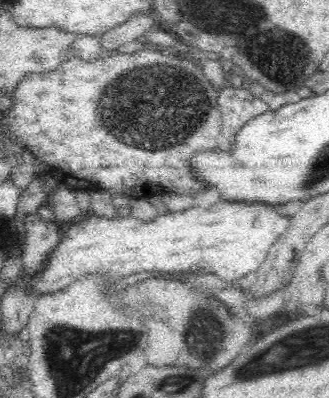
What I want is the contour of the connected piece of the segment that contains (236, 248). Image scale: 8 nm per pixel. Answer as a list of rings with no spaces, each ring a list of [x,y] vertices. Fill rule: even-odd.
[[[219,201],[209,209],[191,207],[187,211],[159,215],[149,223],[131,215],[109,219],[89,212],[72,221],[67,231],[61,231],[63,237],[51,251],[46,269],[27,280],[35,298],[43,293],[61,291],[87,273],[101,273],[103,277],[109,277],[107,280],[115,281],[141,271],[175,273],[205,269],[225,281],[235,281],[257,271],[267,259],[271,245],[287,231],[289,217],[281,215],[277,209],[279,207],[265,203]],[[263,219],[265,223],[261,223]]]

